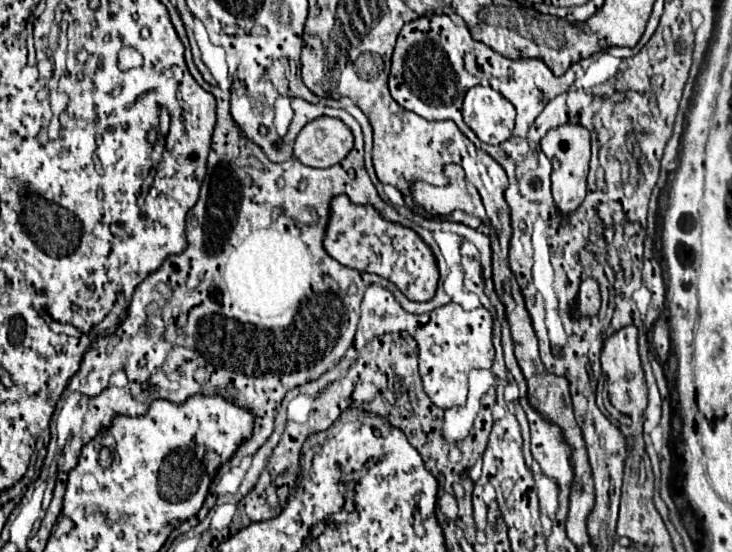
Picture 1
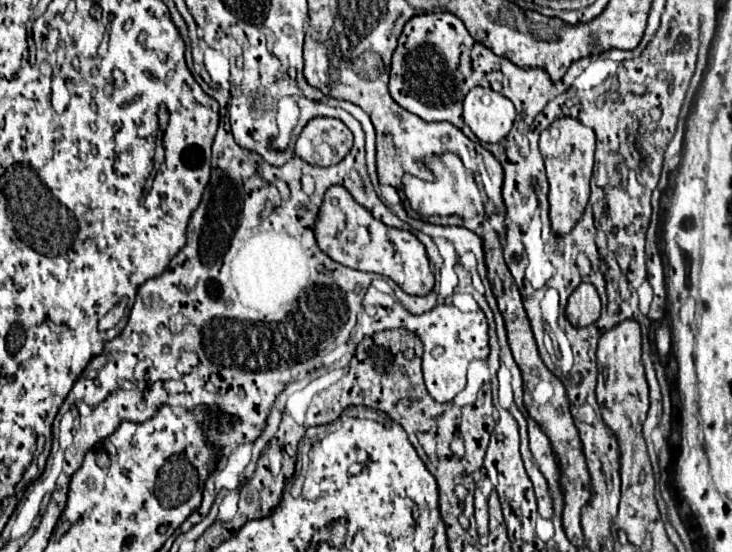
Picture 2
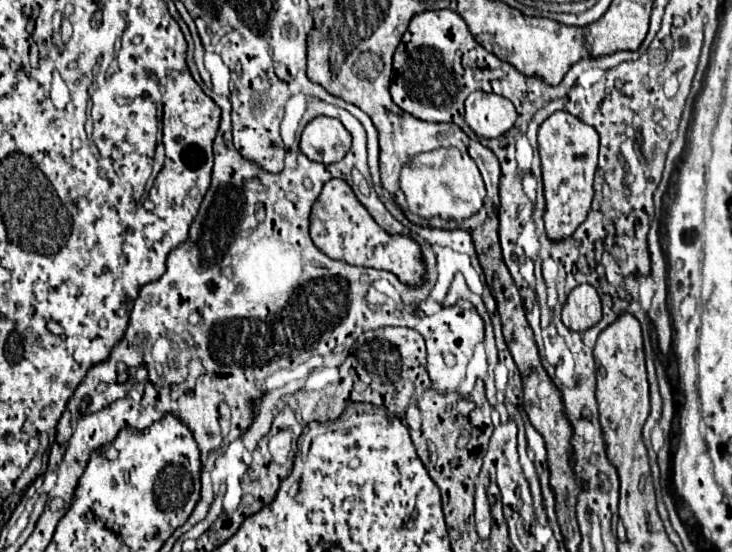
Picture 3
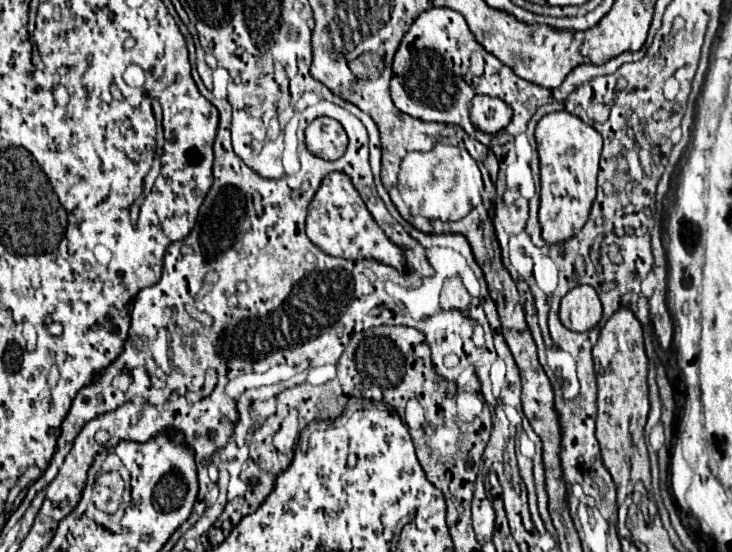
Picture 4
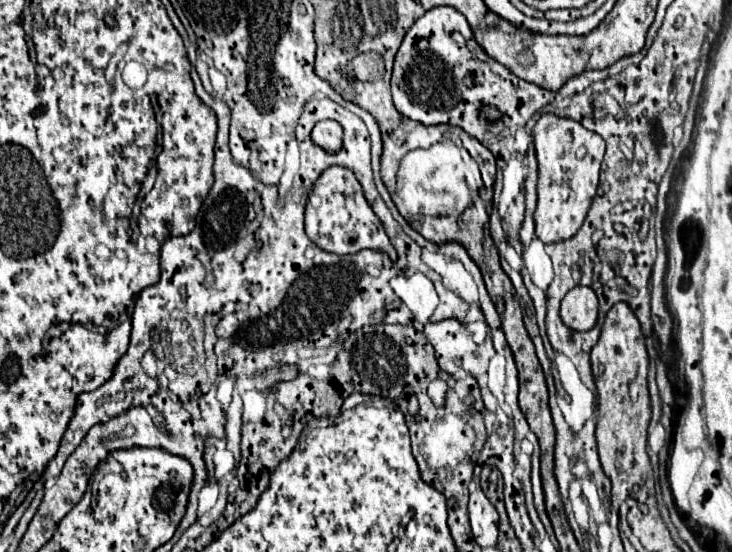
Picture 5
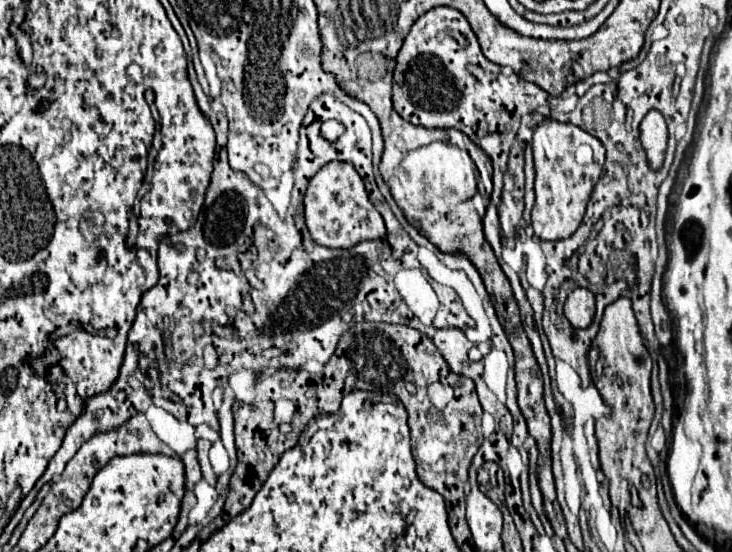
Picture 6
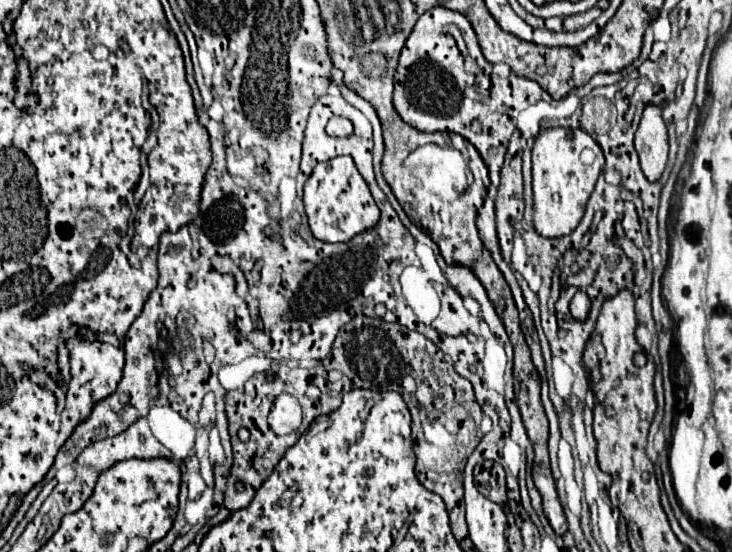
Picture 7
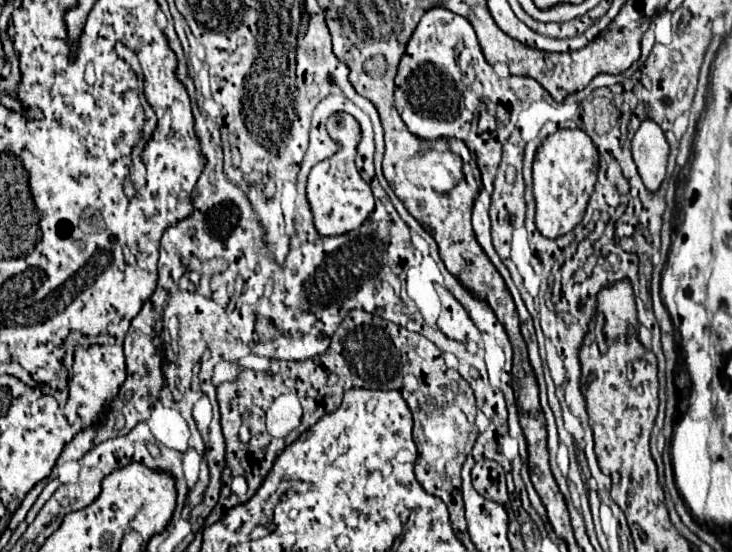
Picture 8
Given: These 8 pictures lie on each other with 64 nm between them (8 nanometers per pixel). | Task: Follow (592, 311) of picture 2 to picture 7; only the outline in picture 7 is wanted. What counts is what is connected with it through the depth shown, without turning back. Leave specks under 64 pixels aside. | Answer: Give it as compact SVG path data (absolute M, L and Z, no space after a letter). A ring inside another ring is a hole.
M578 292L570 302L570 312L576 320L584 320L590 310L590 298L584 292Z

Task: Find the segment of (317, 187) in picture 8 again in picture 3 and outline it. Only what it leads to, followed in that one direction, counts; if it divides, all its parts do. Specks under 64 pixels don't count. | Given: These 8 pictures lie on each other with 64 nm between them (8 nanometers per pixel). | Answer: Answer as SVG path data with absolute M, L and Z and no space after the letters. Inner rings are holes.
M332 178L324 184L310 214L310 238L330 258L344 260L354 266L370 266L394 272L400 282L410 286L422 284L424 262L420 260L420 246L408 236L390 236L384 232L368 210L356 200L348 182Z

